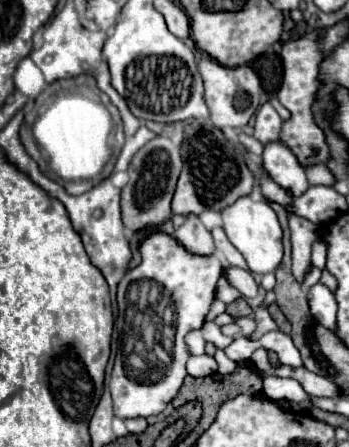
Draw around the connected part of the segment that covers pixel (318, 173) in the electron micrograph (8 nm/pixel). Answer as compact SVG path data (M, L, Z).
M323 164L321 166L307 166L307 178L311 184L325 184L325 186L333 184L333 176Z

